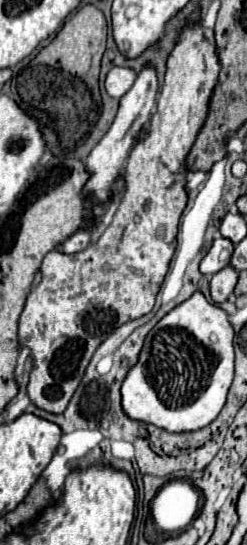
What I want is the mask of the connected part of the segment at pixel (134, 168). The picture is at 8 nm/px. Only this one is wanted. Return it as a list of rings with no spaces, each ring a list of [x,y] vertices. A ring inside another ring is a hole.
[[[201,26],[185,28],[181,40],[177,42],[175,50],[167,60],[165,82],[157,100],[157,110],[151,116],[147,136],[139,138],[129,154],[127,168],[123,174],[125,186],[111,224],[105,228],[105,232],[93,246],[87,246],[77,254],[51,250],[43,258],[43,278],[37,286],[29,290],[23,314],[19,318],[19,348],[29,348],[33,356],[27,396],[37,408],[51,414],[63,414],[71,396],[81,384],[89,360],[93,352],[99,348],[99,344],[115,330],[115,326],[119,328],[121,324],[133,318],[141,318],[153,310],[155,296],[175,252],[179,218],[187,206],[185,184],[189,168],[185,160],[189,156],[189,148],[193,148],[193,140],[197,140],[197,132],[201,132],[205,124],[205,116],[209,114],[209,100],[213,96],[213,88],[217,86],[219,70],[221,60],[215,52],[215,32],[211,28]]]

